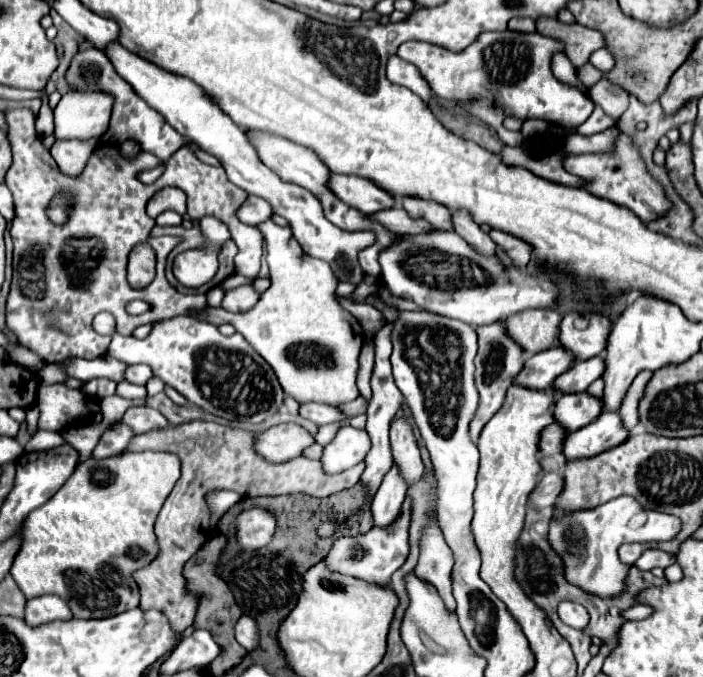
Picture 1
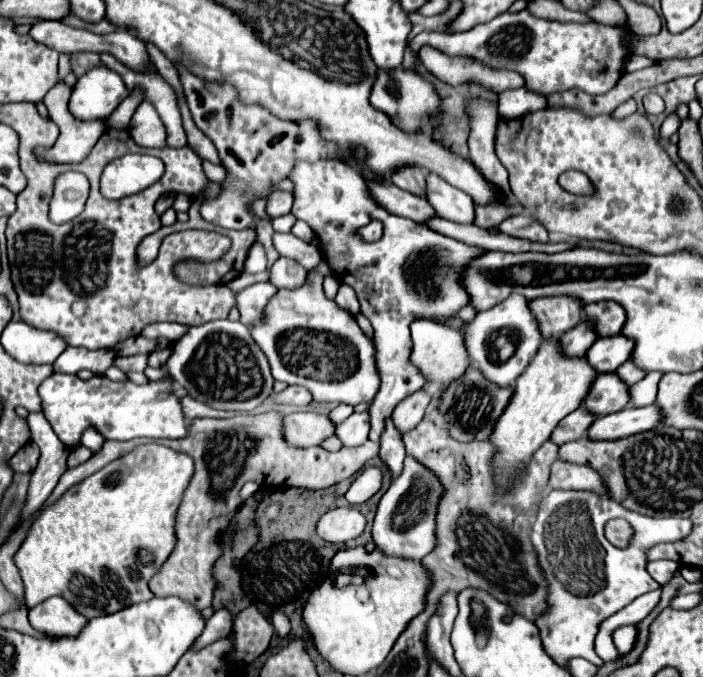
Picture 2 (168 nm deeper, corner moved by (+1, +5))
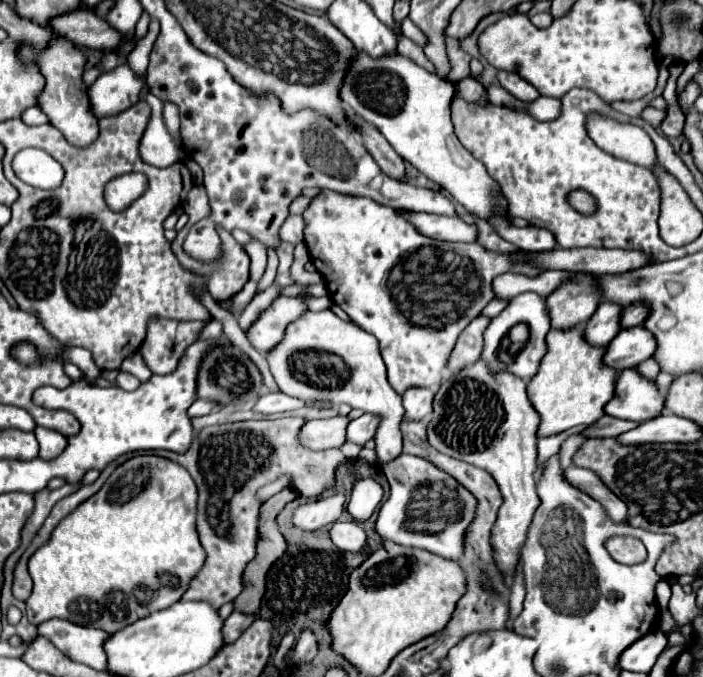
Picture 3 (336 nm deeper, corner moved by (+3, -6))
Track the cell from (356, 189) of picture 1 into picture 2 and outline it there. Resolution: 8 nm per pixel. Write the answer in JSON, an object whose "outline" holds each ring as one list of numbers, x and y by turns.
{"outline":[[390,179,372,181,372,183,366,181,366,185,368,185,368,193,372,193,378,205,382,205,384,209,388,209,394,215,408,217,412,221,422,221,422,223,436,215,432,205,428,205,426,199,420,199,408,191,396,189,396,185,390,183]]}

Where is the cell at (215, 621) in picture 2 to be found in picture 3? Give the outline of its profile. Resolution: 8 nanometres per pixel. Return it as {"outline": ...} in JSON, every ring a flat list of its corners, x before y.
{"outline":[[232,612,232,616,224,622,224,636,228,642,238,640,238,636,256,620,256,614,244,614,244,612]]}

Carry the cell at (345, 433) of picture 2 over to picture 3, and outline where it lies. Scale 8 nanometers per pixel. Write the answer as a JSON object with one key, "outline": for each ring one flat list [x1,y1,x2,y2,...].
{"outline":[[362,414,360,418,352,420,348,424,348,440,356,444,366,444,374,438,374,432,378,428,378,416,374,414]]}

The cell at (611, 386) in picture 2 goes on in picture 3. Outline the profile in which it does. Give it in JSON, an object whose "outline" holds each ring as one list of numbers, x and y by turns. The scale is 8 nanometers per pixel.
{"outline":[[628,368,620,372,616,382,616,394,604,410,606,414,622,420,646,422,662,414,664,396,660,394,654,380,646,380,644,376,638,376,634,368]]}

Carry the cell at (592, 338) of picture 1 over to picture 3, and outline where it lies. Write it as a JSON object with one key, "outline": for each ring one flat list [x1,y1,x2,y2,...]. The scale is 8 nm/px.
{"outline":[[634,302,634,304,626,306,622,312,622,328,632,328,632,326,644,324,648,314,650,312,648,312,648,306,644,302]]}

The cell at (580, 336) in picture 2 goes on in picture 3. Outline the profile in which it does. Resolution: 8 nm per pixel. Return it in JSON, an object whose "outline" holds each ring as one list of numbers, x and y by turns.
{"outline":[[602,302,586,324,586,340,594,346,606,346,622,330,618,328,620,314,622,314,620,304]]}

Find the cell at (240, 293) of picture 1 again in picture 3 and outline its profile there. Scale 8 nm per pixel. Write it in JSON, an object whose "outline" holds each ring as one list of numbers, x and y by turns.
{"outline":[[288,296,278,298,268,310,262,312,262,316,248,330,246,336,250,344,262,356,266,356,266,352,270,352,270,348,278,346,278,342,282,340,286,326,294,322,298,316,302,316,302,312,308,312,308,306,302,298,288,298]]}

